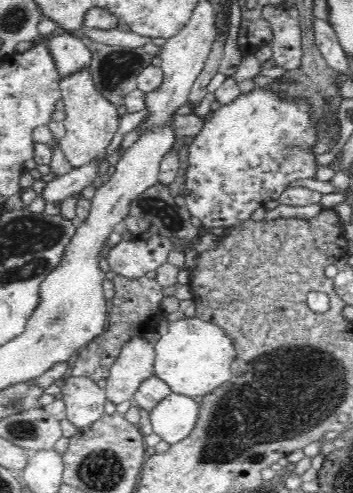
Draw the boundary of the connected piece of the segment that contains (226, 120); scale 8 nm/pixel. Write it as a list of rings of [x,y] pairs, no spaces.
[[[252,89],[250,92],[238,95],[231,103],[221,105],[217,110],[211,111],[204,120],[202,129],[198,134],[192,136],[188,144],[188,168],[184,174],[184,198],[185,207],[189,214],[193,217],[199,218],[205,227],[210,228],[232,228],[243,224],[250,220],[252,213],[258,208],[262,208],[264,202],[268,200],[277,200],[280,193],[288,187],[290,182],[296,180],[316,178],[316,172],[319,163],[325,161],[324,158],[318,157],[312,151],[312,146],[316,142],[320,142],[320,121],[316,124],[311,124],[307,120],[307,102],[298,102],[297,100],[280,100],[275,94],[266,92],[265,90]]]

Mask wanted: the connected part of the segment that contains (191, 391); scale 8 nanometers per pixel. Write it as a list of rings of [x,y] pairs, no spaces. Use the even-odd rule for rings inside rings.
[[[196,317],[168,322],[168,332],[154,344],[153,376],[162,380],[172,393],[188,397],[204,397],[229,379],[230,362],[235,350],[224,331],[215,324]]]

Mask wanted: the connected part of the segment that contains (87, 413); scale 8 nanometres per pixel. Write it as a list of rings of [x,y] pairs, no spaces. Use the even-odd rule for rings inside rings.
[[[66,377],[66,384],[61,388],[62,401],[66,405],[66,420],[82,429],[84,426],[90,426],[92,422],[98,420],[98,417],[104,413],[105,402],[107,396],[105,390],[102,390],[98,384],[85,377]]]

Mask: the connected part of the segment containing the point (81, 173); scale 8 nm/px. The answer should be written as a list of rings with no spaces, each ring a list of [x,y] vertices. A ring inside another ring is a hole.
[[[97,160],[81,168],[74,169],[70,174],[60,176],[46,184],[37,186],[40,198],[44,200],[44,204],[54,204],[60,202],[68,196],[79,194],[84,188],[89,188],[90,181],[99,172],[99,164]]]

